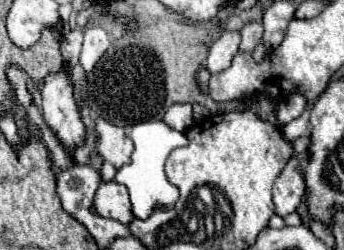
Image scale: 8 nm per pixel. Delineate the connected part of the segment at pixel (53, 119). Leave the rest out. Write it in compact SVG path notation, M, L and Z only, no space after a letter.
M61 71L55 75L47 75L41 97L43 119L49 129L59 137L59 141L69 151L77 151L79 147L83 147L87 139L87 129L73 99L73 83L69 79L69 73Z

